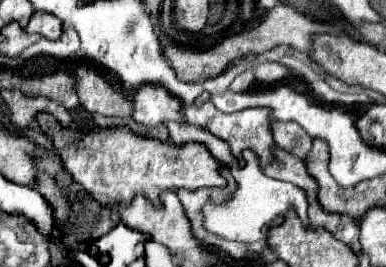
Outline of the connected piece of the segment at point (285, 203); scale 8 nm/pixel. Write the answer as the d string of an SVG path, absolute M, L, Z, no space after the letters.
M169 123L167 125L169 129L169 135L171 135L171 141L173 143L203 143L209 153L225 167L229 167L231 175L235 177L237 181L237 191L231 195L231 201L225 201L223 205L207 205L205 207L205 227L211 231L211 233L217 233L221 237L227 237L227 239L233 239L233 241L239 241L239 243L245 243L245 245L251 245L251 243L257 243L263 239L263 231L269 227L269 223L277 217L277 215L287 215L289 209L293 209L301 223L305 223L305 227L309 225L309 217L307 217L307 195L305 191L293 187L291 183L285 183L285 181L277 181L277 179L271 179L263 173L261 165L259 165L259 155L255 155L253 151L245 151L243 159L245 159L245 167L239 165L239 161L231 155L229 151L229 145L211 135L209 131L201 129L201 127L195 127L195 125L189 125L189 123Z

